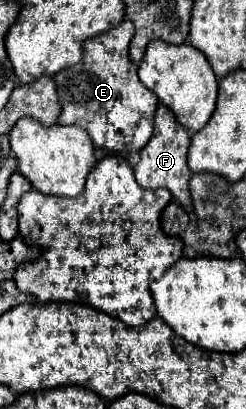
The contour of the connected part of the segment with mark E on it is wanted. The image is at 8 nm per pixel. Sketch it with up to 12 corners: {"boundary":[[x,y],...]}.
{"boundary":[[132,21],[54,81],[60,125],[114,153],[152,137],[158,97],[128,57]]}

